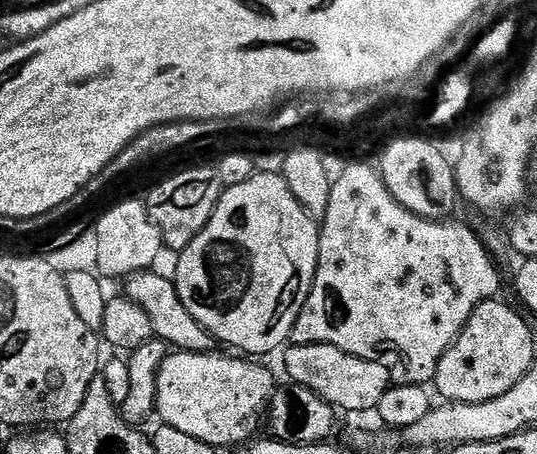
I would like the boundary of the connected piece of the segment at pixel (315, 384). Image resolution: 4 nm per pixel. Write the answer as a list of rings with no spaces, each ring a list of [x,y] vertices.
[[[313,343],[312,345],[287,346],[286,375],[291,384],[312,389],[324,402],[339,412],[370,411],[378,406],[380,397],[391,387],[390,374],[384,365],[376,365],[376,361],[364,361],[360,357],[352,357],[332,345]]]

